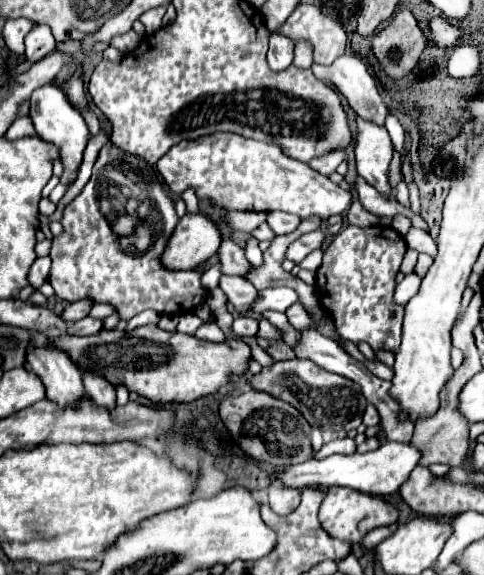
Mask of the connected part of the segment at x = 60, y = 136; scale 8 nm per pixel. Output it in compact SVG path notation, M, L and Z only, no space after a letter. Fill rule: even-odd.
M47 84L47 86L37 88L31 94L29 118L33 120L33 126L35 126L37 134L43 140L53 142L59 148L61 162L65 166L65 172L61 176L61 182L63 184L69 184L71 180L75 180L77 178L77 172L79 172L79 164L83 160L83 150L87 146L87 140L89 140L89 130L87 130L87 124L85 124L83 116L73 108L73 104L67 100L67 96L59 88Z

